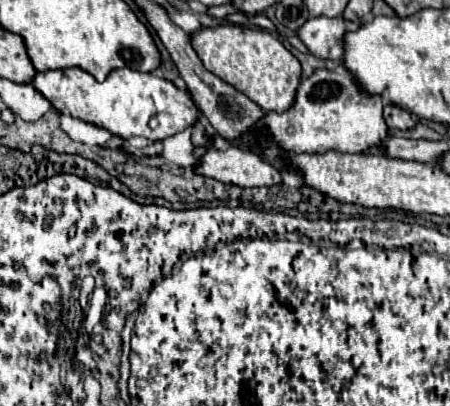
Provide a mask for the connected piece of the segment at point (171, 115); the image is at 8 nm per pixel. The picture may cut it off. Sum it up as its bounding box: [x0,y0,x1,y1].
[33,68,201,142]

